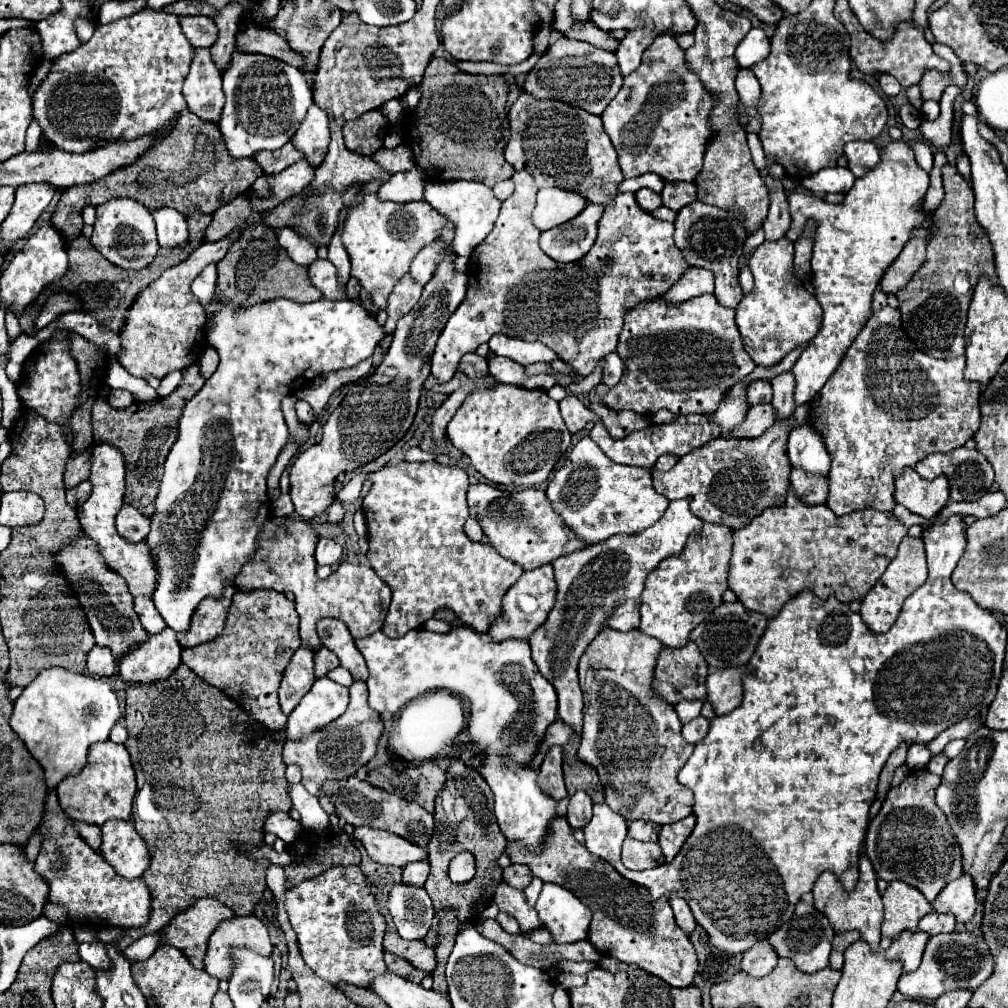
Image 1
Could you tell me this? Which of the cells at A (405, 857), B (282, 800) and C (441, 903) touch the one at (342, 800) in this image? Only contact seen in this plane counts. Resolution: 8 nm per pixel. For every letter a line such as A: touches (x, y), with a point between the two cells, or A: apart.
A: touches (394, 834)
B: apart
C: touches (433, 832)

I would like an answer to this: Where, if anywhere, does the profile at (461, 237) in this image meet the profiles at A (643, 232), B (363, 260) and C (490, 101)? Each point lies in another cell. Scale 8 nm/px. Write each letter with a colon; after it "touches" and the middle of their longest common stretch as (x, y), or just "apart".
A: touches (488, 233)
B: touches (432, 207)
C: touches (459, 180)

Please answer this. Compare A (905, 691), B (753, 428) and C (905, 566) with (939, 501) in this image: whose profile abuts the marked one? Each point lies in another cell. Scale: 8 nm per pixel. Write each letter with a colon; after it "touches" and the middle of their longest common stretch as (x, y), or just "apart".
A: touches (919, 514)
B: apart
C: apart

